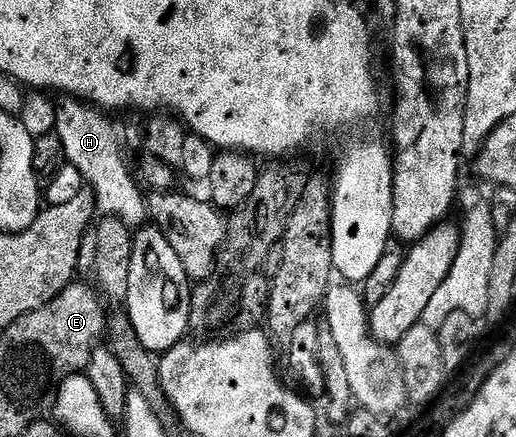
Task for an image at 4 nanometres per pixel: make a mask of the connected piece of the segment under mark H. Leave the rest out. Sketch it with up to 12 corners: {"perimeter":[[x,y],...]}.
{"perimeter":[[65,94],[56,134],[102,213],[147,216],[102,109]]}

